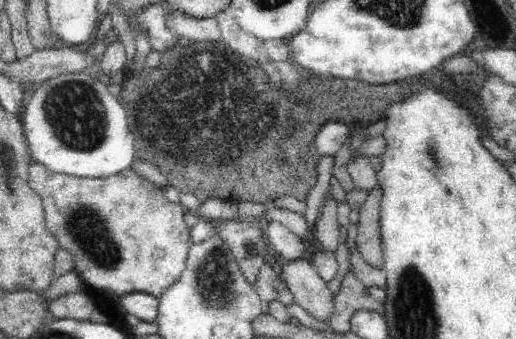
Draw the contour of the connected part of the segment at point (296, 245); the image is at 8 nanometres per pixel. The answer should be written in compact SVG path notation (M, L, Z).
M272 221L264 226L266 228L266 239L271 244L273 253L288 261L298 260L298 257L306 255L300 238L292 234L282 224Z

